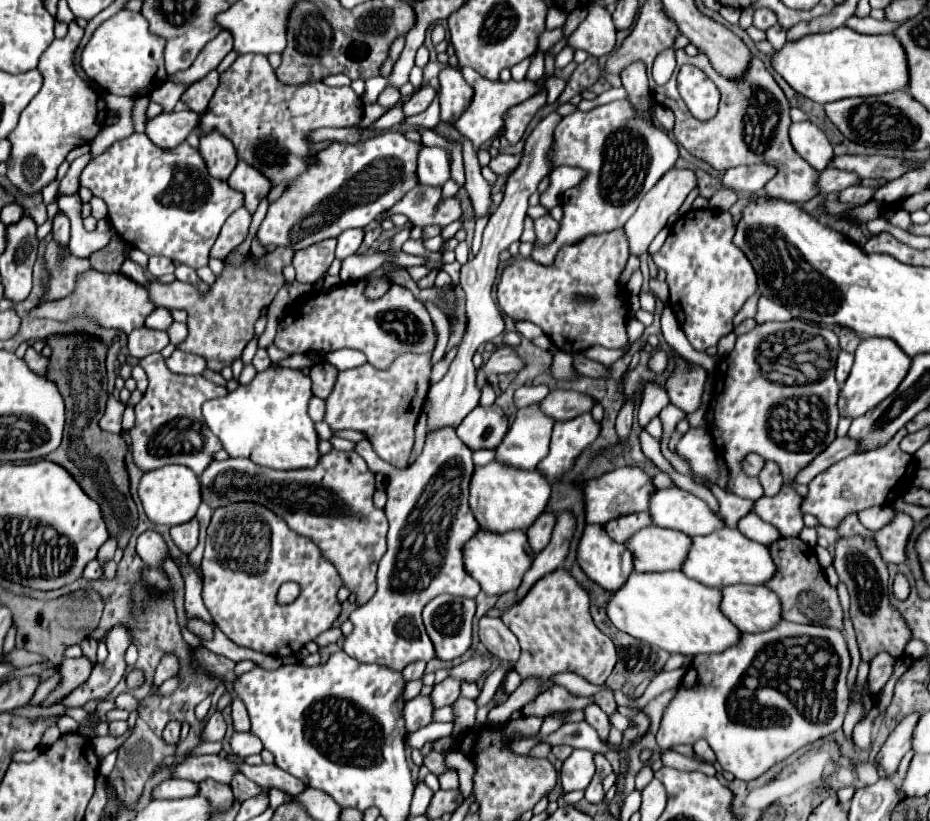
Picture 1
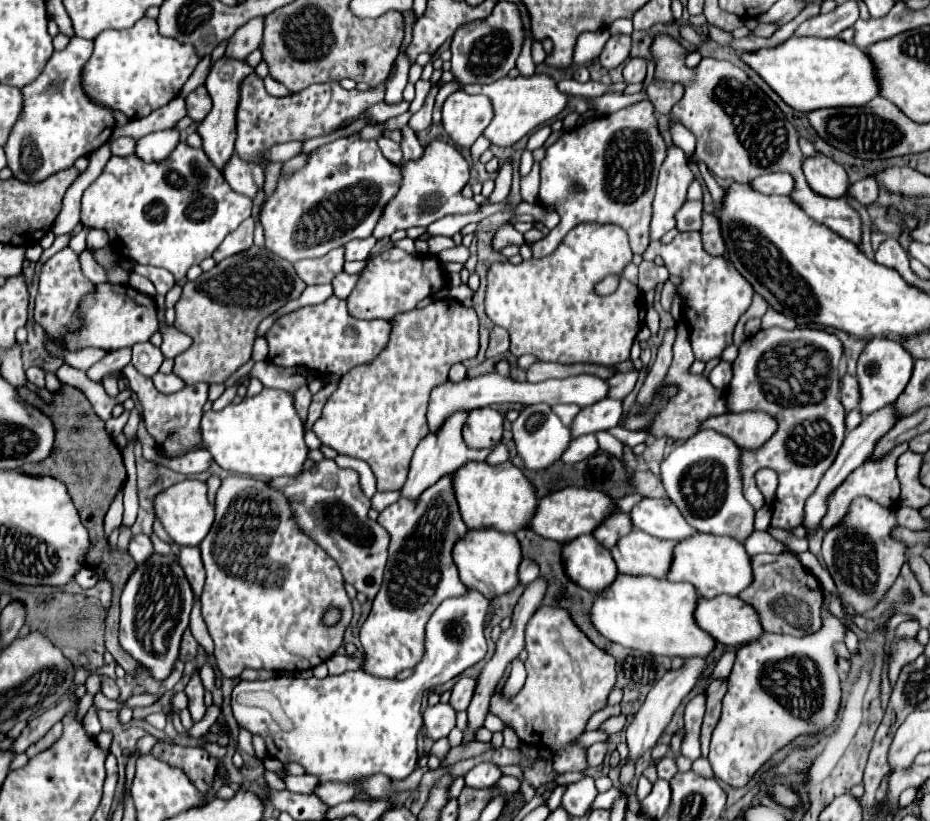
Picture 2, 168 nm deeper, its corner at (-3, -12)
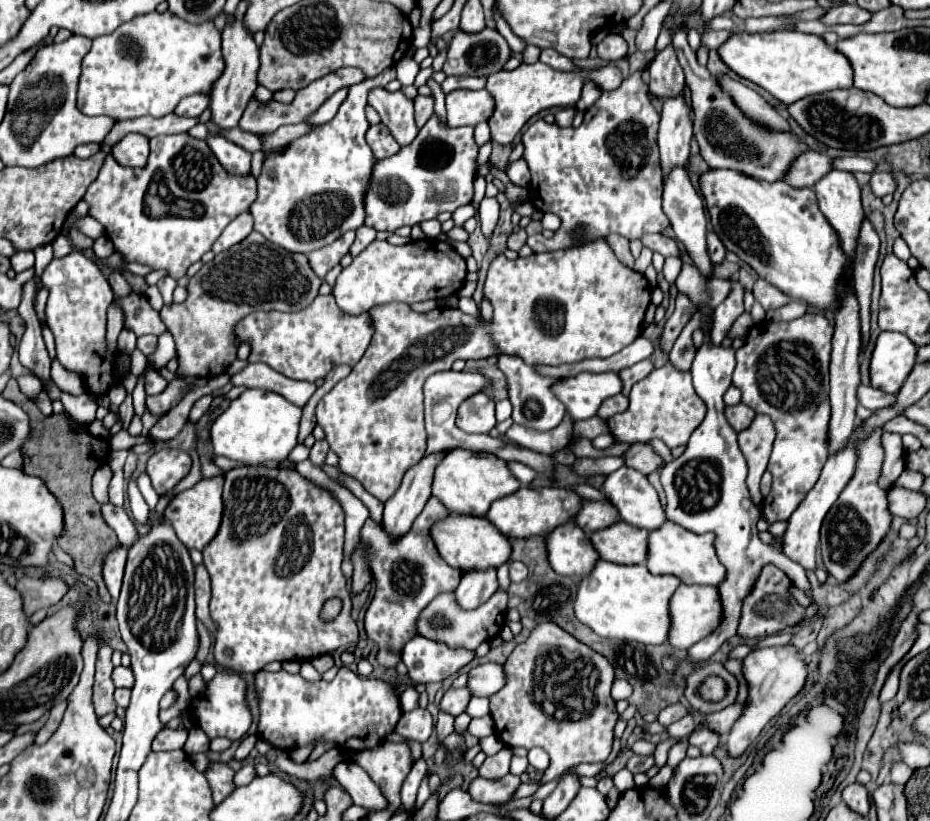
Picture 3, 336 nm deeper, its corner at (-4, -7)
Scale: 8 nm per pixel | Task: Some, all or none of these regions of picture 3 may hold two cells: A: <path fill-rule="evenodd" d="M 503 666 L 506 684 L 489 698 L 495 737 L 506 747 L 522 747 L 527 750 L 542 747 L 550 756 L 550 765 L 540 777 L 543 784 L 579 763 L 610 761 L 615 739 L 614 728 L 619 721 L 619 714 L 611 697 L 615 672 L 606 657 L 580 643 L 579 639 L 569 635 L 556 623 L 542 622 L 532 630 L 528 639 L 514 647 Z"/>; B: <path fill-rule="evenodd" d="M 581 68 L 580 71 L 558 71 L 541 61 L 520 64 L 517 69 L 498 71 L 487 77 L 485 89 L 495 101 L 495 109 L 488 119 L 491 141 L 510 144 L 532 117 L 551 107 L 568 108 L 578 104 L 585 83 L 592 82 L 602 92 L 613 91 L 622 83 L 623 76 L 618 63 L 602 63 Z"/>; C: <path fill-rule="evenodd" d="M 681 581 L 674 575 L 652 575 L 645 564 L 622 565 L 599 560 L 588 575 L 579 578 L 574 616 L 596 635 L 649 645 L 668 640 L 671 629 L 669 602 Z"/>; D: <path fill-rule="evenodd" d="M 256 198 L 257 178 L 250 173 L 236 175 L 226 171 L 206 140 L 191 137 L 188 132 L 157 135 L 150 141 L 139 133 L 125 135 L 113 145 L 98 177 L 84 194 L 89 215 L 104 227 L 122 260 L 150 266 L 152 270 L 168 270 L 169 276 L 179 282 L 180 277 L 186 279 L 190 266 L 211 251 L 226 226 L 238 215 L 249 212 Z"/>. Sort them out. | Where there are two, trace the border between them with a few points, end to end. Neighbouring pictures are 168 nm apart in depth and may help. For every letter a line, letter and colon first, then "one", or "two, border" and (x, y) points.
A: one
B: one
C: one
D: two, border (150, 141), (149, 153), (142, 166), (123, 166), (109, 155)

